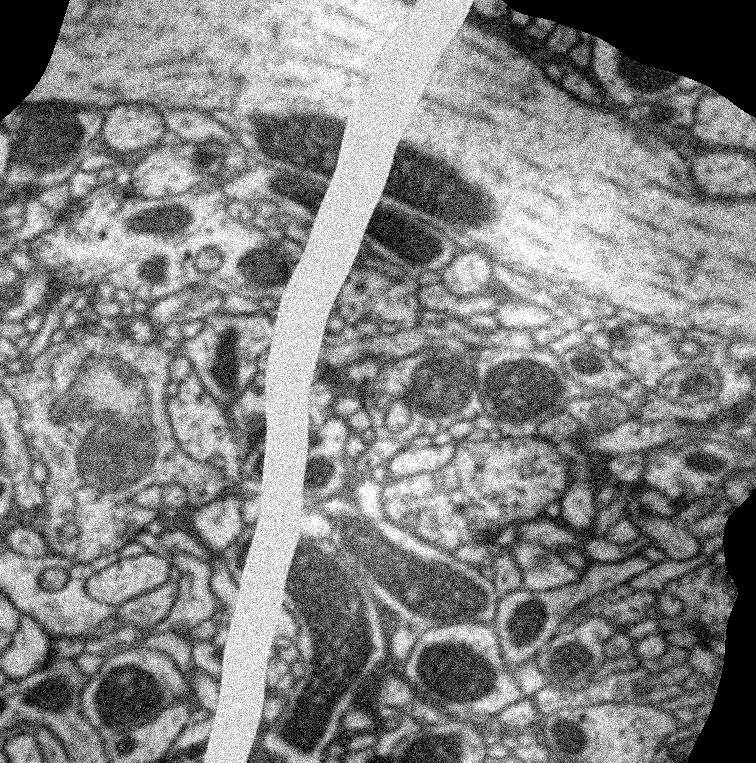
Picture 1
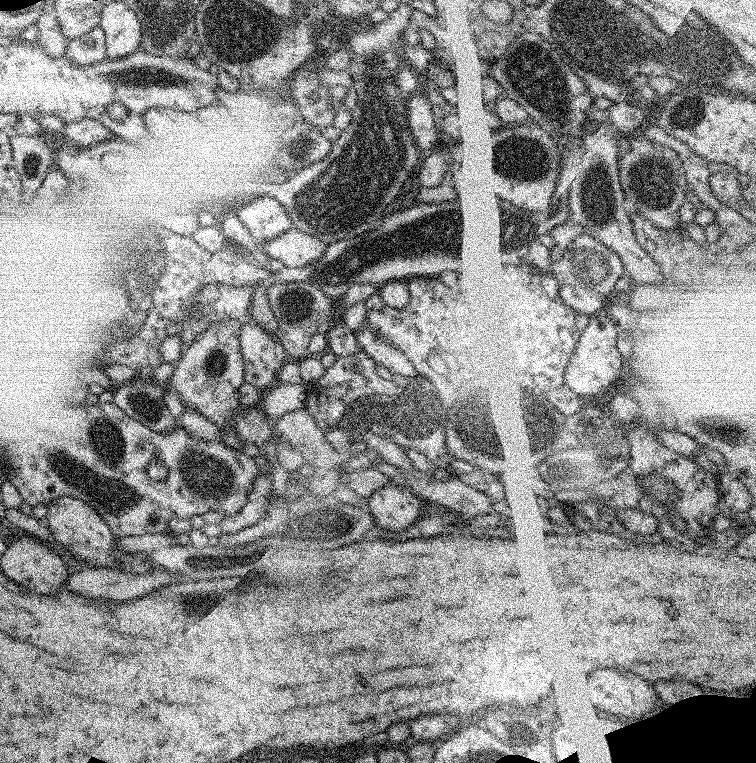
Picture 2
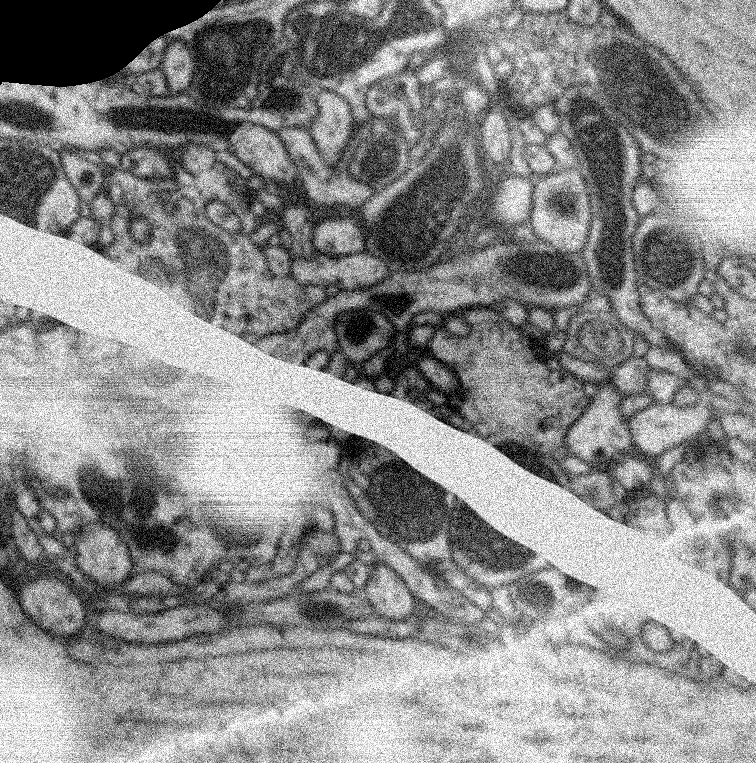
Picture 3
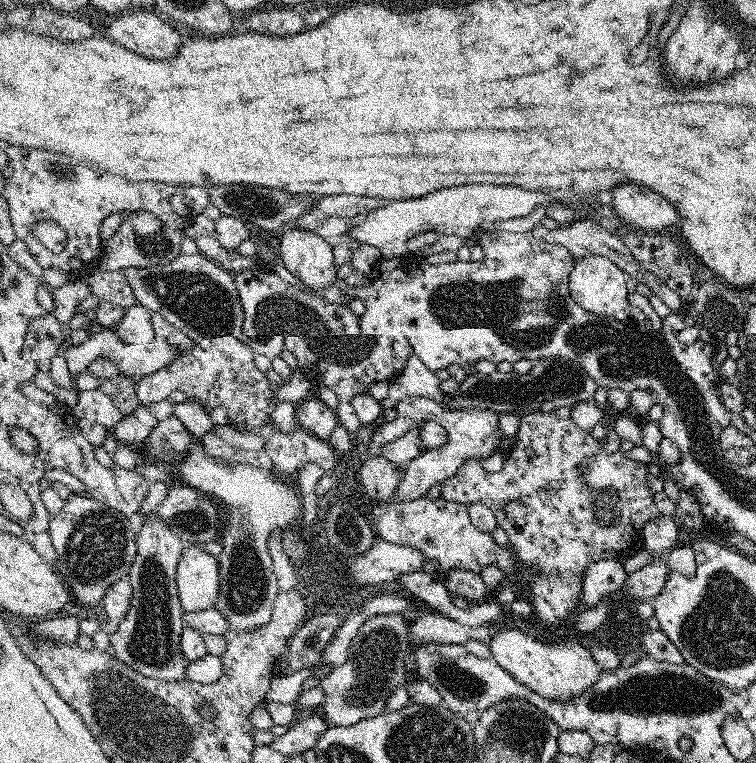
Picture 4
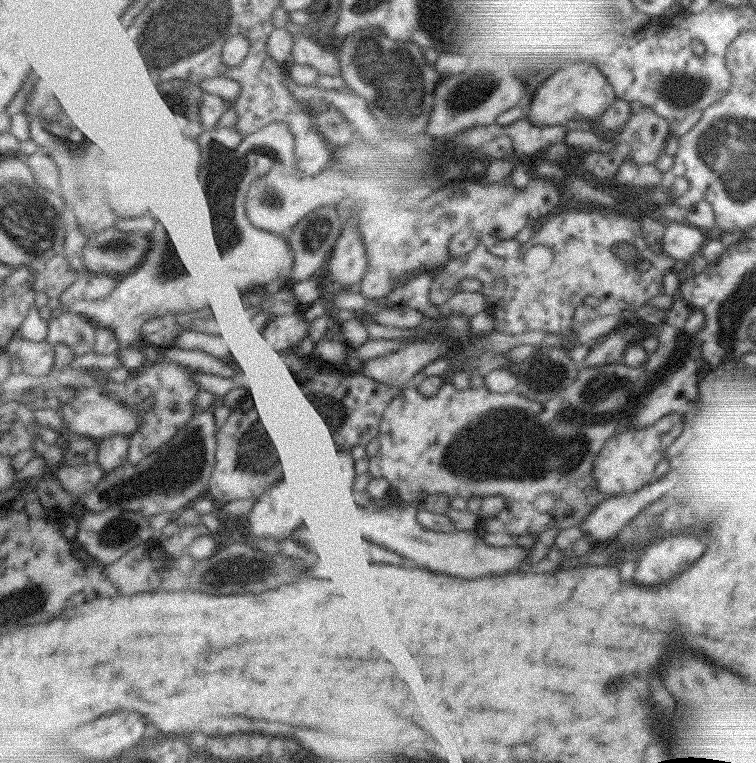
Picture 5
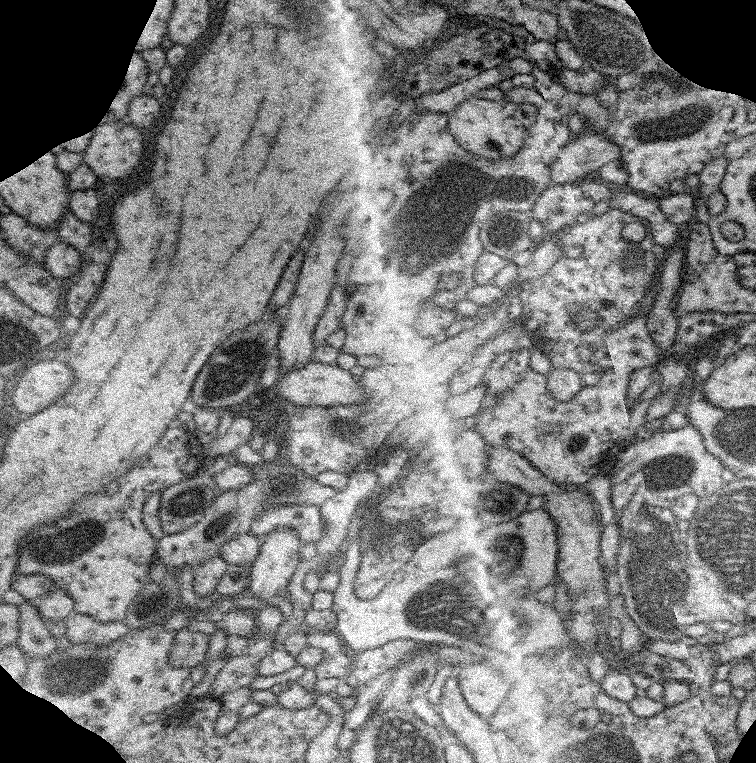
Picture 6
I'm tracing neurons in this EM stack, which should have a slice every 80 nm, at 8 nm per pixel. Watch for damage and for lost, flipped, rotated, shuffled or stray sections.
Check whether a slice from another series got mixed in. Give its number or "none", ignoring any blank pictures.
none

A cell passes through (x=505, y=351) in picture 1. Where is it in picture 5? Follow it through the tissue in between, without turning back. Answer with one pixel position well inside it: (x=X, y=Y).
(x=164, y=482)

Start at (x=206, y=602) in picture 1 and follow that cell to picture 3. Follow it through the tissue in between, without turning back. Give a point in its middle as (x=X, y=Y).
(x=332, y=128)

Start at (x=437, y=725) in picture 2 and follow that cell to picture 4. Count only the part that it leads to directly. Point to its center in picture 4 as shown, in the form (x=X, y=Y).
(x=281, y=22)

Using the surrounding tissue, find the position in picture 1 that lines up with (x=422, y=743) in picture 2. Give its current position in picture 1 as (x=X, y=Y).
(x=576, y=75)

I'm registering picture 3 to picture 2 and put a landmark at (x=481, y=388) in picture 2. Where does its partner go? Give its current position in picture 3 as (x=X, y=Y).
(x=513, y=446)

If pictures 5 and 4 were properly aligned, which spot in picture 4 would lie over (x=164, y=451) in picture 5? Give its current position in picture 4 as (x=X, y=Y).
(x=189, y=322)

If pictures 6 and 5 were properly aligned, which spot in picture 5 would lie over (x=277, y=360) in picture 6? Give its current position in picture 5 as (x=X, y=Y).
(x=284, y=539)

